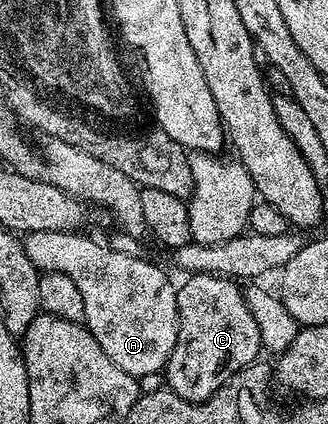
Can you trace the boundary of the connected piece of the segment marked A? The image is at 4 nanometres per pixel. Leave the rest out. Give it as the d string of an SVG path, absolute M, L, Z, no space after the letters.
M82 231L27 233L26 254L41 272L60 271L60 275L69 275L76 282L84 298L84 324L96 343L100 343L104 355L120 371L128 371L128 375L139 379L161 374L172 355L172 347L176 347L178 334L175 282L170 282L169 275L160 266L146 261L145 256L117 253L109 244L101 245L84 234Z

